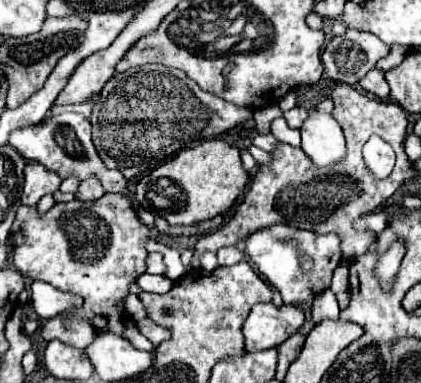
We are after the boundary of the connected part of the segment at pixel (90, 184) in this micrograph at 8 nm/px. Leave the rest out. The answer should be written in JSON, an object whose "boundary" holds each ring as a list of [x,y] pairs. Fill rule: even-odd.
{"boundary":[[[89,177],[85,179],[79,187],[77,187],[77,193],[75,193],[75,199],[81,199],[81,201],[95,201],[99,197],[103,197],[105,191],[99,183],[97,177]]]}

